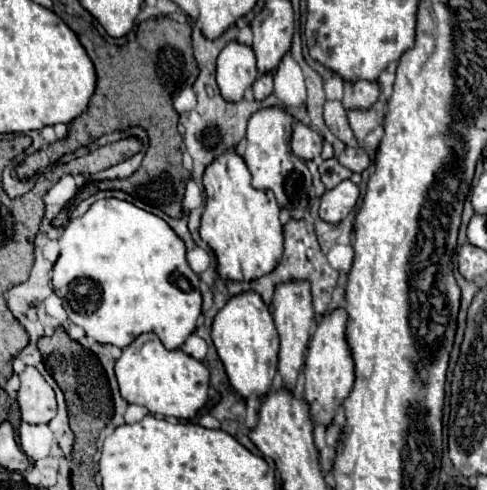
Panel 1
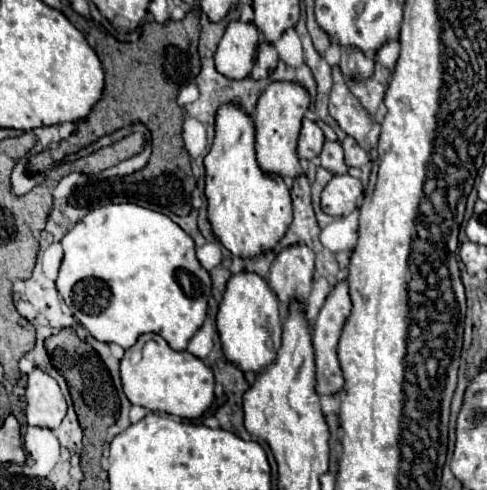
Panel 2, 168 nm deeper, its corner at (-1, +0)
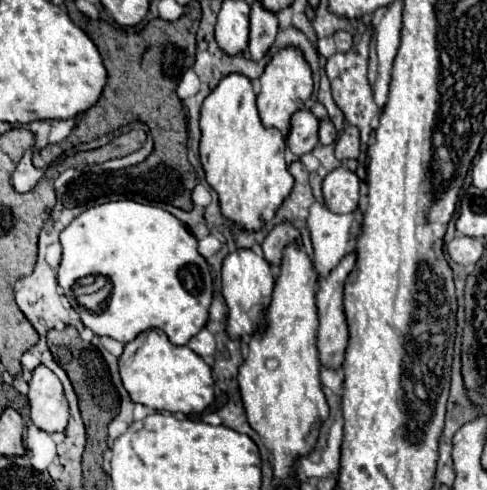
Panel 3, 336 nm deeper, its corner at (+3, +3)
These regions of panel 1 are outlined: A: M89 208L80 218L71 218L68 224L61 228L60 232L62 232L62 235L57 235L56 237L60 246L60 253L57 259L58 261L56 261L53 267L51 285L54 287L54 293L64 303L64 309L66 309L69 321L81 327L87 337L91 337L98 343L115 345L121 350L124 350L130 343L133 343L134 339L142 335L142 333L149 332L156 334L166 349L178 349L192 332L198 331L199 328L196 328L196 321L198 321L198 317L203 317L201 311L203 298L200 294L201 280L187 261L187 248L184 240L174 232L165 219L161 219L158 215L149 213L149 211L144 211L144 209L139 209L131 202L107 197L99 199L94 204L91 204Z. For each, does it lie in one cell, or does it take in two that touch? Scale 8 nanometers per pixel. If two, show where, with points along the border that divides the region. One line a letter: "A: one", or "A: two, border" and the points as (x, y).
A: one

